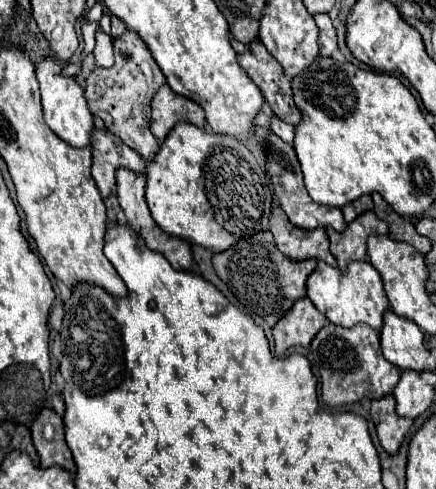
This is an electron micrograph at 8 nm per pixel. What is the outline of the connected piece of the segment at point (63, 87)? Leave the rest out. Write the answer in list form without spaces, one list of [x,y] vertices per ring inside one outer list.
[[[46,57],[36,63],[36,77],[40,83],[44,117],[46,117],[46,123],[50,125],[50,129],[60,139],[64,139],[68,145],[88,147],[90,145],[90,131],[92,131],[94,123],[92,123],[92,113],[90,113],[86,97],[84,97],[84,89],[78,85],[78,81],[74,77],[62,75],[62,69],[64,69],[64,63],[54,57]]]

